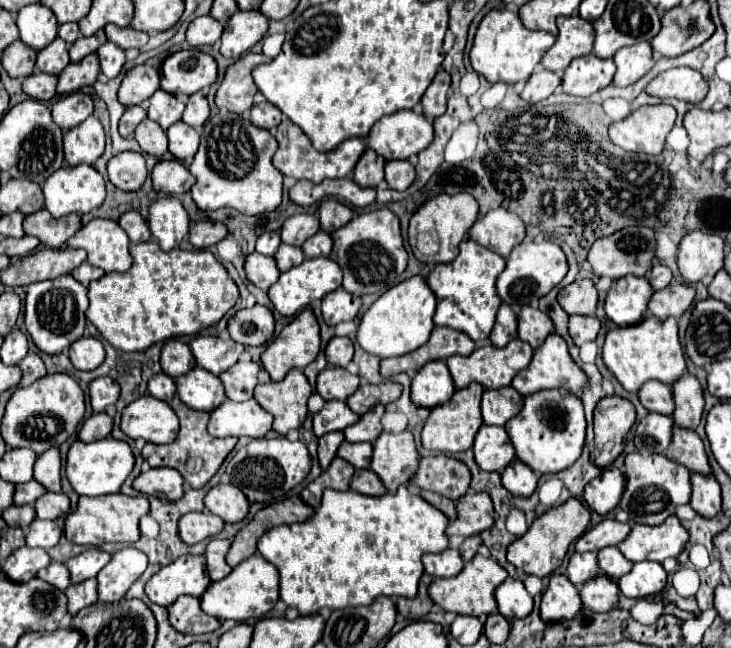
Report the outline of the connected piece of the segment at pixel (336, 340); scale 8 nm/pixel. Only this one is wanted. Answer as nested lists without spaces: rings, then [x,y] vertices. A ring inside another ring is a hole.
[[[332,337],[330,343],[326,345],[326,361],[330,365],[346,367],[352,361],[354,355],[354,345],[348,337]]]

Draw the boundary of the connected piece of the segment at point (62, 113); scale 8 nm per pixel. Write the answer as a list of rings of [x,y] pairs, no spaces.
[[[70,93],[52,103],[52,119],[60,129],[72,129],[92,115],[92,97],[84,93]]]

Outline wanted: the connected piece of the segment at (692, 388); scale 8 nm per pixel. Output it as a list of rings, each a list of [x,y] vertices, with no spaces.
[[[686,373],[682,375],[682,379],[678,379],[678,383],[672,383],[670,387],[676,403],[676,409],[672,413],[674,423],[684,429],[696,429],[704,409],[704,397],[698,379]]]

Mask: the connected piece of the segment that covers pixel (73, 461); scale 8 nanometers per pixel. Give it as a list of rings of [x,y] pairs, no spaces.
[[[106,437],[92,443],[74,441],[66,457],[66,477],[72,489],[78,495],[88,495],[88,497],[118,493],[124,479],[130,475],[132,467],[134,467],[134,455],[130,445],[126,441],[116,441],[114,437]]]

